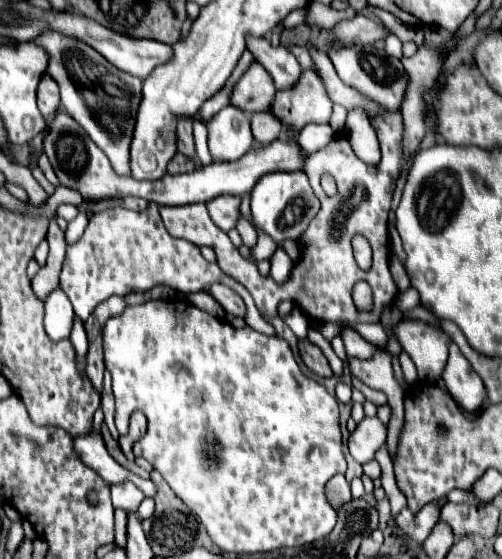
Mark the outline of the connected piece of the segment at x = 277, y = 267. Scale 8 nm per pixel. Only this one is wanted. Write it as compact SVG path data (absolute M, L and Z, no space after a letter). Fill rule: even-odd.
M277 248L275 254L271 256L271 272L269 272L269 274L273 274L273 278L275 278L277 282L287 280L287 274L289 274L289 270L291 270L291 262L293 262L293 260L287 256L287 252L285 252L283 248Z

